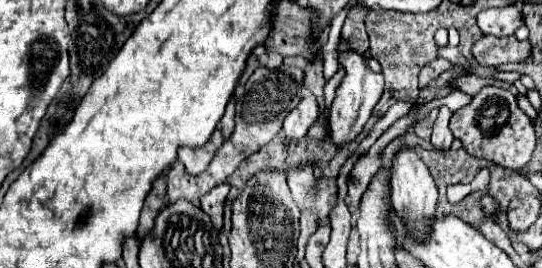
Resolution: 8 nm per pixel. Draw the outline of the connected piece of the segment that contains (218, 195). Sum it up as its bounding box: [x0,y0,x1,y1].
[201,183,231,227]

